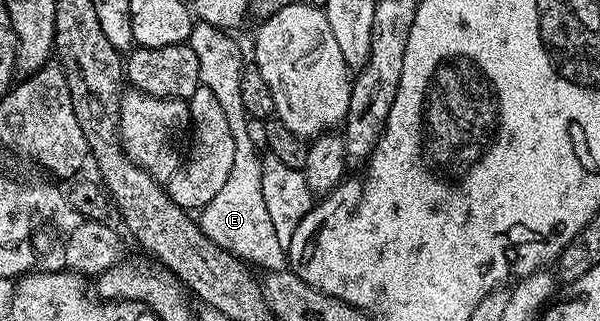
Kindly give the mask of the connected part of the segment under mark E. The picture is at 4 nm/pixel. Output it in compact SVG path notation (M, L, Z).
M197 22L187 41L191 50L195 50L195 58L199 58L201 84L215 94L223 114L227 114L231 138L235 138L235 162L231 165L231 178L227 178L219 194L215 194L215 198L211 198L211 202L200 209L199 223L205 237L225 251L238 258L250 256L269 272L284 272L287 268L287 249L279 244L271 217L267 214L266 203L263 202L263 185L260 182L262 157L257 156L259 148L249 133L243 97L239 94L239 78L243 67L241 48L229 36L232 35L222 28Z

